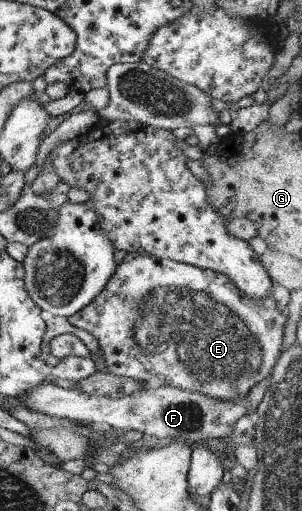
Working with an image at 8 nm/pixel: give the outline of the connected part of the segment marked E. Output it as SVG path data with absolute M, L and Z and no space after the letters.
M131 251L126 252L119 264L115 266L111 277L109 277L103 289L97 294L97 297L94 297L93 301L88 303L83 309L70 315L67 321L73 327L83 329L89 335L93 335L95 341L98 343L103 366L105 366L105 369L111 375L131 378L133 381L143 384L142 387L145 390L155 389L161 386L171 386L174 388L179 387L181 390L184 389L188 392L197 392L216 400L232 400L233 398L243 398L256 383L269 377L274 363L282 352L281 337L286 319L286 309L281 311L278 308L271 293L254 300L241 292L240 289L237 289L232 284L232 281L222 273L199 269L198 267L174 262L167 258L160 260L147 254L138 254Z

